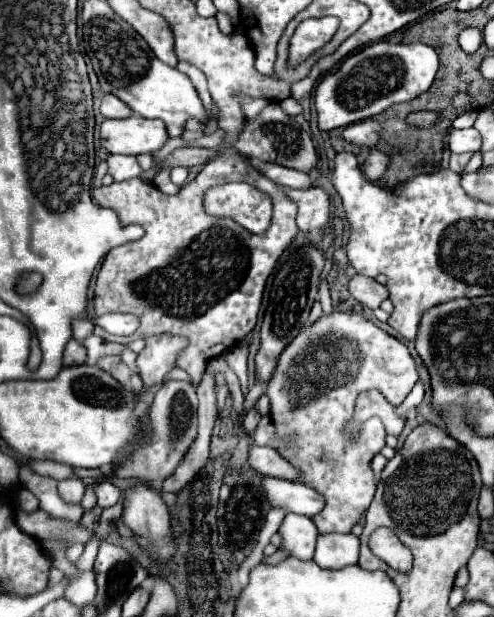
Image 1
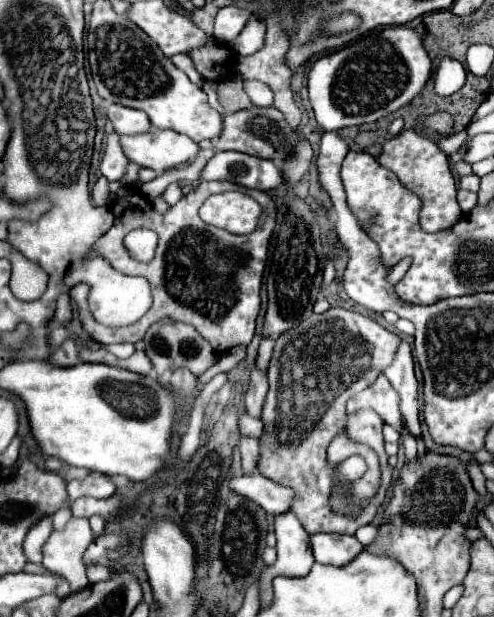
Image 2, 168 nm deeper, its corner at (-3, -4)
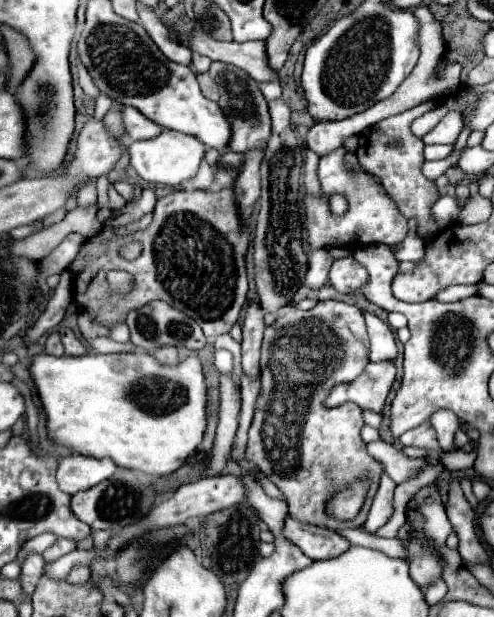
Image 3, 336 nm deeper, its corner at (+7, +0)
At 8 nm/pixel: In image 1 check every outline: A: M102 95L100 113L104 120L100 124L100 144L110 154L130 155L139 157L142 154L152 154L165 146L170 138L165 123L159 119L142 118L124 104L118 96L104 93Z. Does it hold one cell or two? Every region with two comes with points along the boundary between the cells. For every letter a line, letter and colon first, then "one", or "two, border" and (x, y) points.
A: two, border (134, 115), (124, 118), (104, 119)

